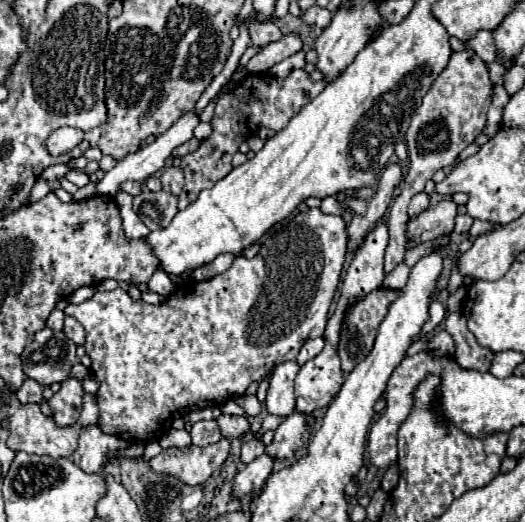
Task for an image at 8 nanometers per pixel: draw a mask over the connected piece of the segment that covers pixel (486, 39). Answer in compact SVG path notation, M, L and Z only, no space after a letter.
M478 31L476 37L468 39L468 47L472 51L476 51L476 55L480 59L484 59L486 63L494 61L496 59L496 47L494 47L494 41L492 41L492 33L490 31Z

